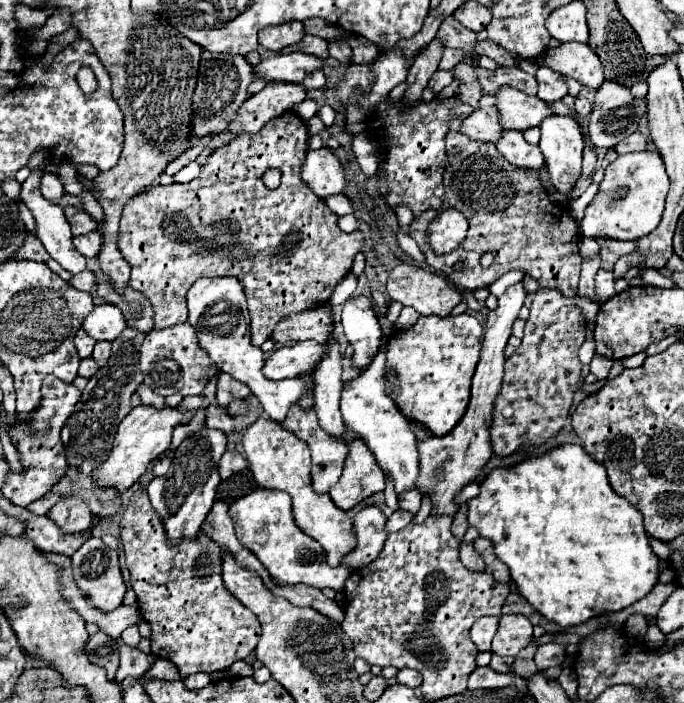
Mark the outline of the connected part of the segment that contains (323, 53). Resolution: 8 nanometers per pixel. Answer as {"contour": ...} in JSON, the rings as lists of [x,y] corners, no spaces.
{"contour":[[[306,34],[300,42],[288,46],[286,50],[282,50],[284,54],[288,52],[304,52],[304,54],[312,54],[312,56],[318,56],[318,58],[328,58],[328,42],[320,36],[310,36]]]}

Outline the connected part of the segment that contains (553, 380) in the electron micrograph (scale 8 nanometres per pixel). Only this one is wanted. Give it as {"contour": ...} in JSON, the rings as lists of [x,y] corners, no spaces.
{"contour":[[[540,288],[534,294],[530,316],[524,326],[524,338],[520,348],[506,360],[502,388],[494,402],[494,414],[492,414],[492,432],[490,442],[496,456],[504,458],[518,450],[524,450],[528,446],[540,446],[554,438],[566,424],[566,418],[570,414],[570,406],[574,402],[574,394],[580,388],[582,382],[582,362],[578,360],[578,350],[586,336],[586,318],[582,310],[576,306],[574,296],[564,296],[560,290],[552,288]]]}

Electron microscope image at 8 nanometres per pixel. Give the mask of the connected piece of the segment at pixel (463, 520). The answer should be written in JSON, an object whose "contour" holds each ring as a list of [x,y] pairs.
{"contour":[[[462,504],[460,510],[456,512],[454,516],[454,522],[452,522],[452,534],[462,540],[462,536],[466,534],[466,528],[468,528],[468,506]]]}

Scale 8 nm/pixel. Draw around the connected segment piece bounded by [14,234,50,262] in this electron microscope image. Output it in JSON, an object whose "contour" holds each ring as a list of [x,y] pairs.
{"contour":[[[28,234],[24,246],[14,254],[14,258],[18,258],[18,260],[34,260],[34,262],[48,262],[50,260],[50,256],[46,254],[42,242],[32,234]]]}

